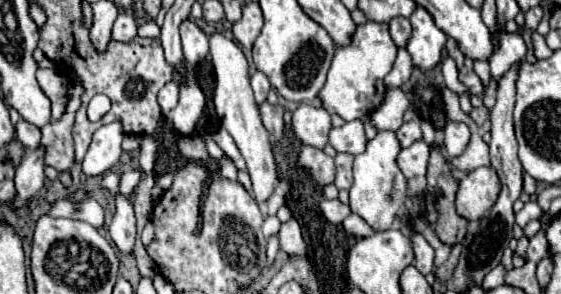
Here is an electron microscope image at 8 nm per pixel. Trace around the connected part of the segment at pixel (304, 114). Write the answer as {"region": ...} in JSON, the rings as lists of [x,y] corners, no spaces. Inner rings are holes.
{"region":[[[300,104],[292,114],[292,130],[302,144],[324,148],[330,132],[330,114],[312,104]]]}

